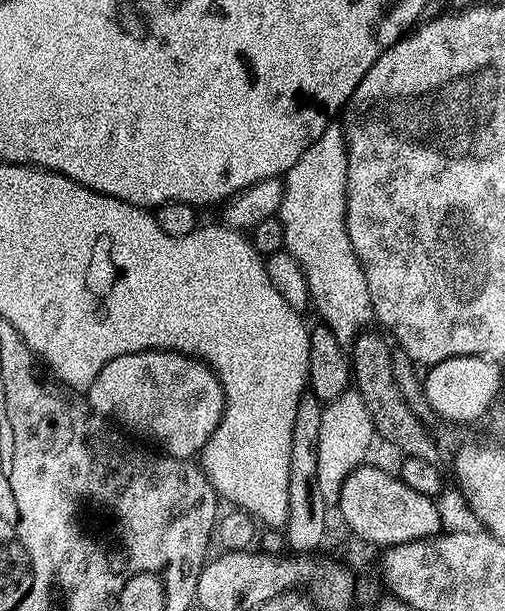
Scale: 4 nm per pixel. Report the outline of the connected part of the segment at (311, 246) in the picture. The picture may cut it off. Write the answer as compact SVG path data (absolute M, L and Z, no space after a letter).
M333 122L322 130L322 134L290 166L282 179L284 181L284 201L280 207L282 230L286 234L284 251L289 252L302 266L302 274L306 274L306 286L311 303L320 311L323 327L328 328L338 338L338 342L351 346L356 337L373 323L372 303L370 302L370 286L366 286L366 274L360 265L358 254L354 254L354 246L350 242L350 234L346 230L346 178L348 177L348 143L344 137L344 129Z

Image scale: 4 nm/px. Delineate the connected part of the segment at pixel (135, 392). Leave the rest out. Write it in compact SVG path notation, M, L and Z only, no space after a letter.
M153 350L151 352L122 354L122 358L114 358L110 362L106 362L106 366L102 366L102 374L98 374L98 378L94 378L94 382L86 390L86 399L88 405L93 408L99 416L111 418L121 429L137 432L138 434L147 434L148 436L153 437L154 442L158 442L161 452L170 456L177 456L179 460L187 460L195 457L197 453L203 449L204 443L212 437L214 430L218 426L218 422L224 413L224 391L220 385L219 378L214 375L212 369L209 368L204 361L196 359L195 356L186 356L183 352Z

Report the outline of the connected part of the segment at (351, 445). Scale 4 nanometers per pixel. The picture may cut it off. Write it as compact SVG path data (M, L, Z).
M349 390L338 398L327 401L322 407L322 426L318 429L318 450L320 451L320 489L322 498L330 506L339 505L342 486L355 468L361 467L377 439L376 427L362 402L359 392Z

